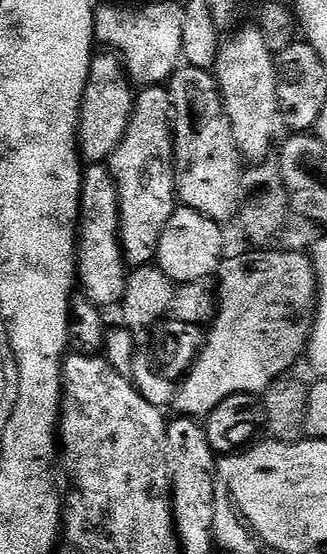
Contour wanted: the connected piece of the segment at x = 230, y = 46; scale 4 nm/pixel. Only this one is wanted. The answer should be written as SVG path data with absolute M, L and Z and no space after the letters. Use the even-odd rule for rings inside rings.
M257 25L245 26L235 29L227 37L231 38L219 45L212 73L218 79L218 90L222 94L239 155L246 160L262 160L269 155L266 153L274 142L274 125L277 127L280 122L276 96L278 67L275 55L268 44L264 44L264 36Z

